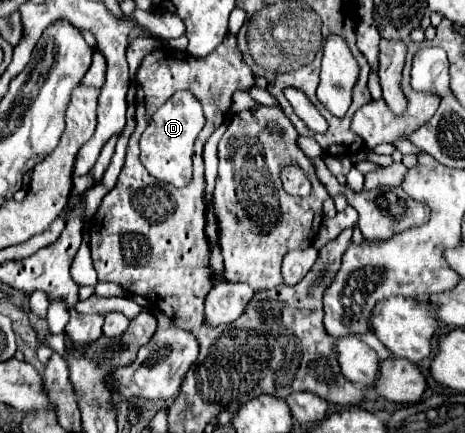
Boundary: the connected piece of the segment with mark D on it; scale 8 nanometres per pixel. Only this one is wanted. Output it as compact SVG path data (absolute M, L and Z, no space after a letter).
M176 92L150 120L140 138L140 160L157 180L182 188L192 174L192 146L205 124L202 104L190 92Z

